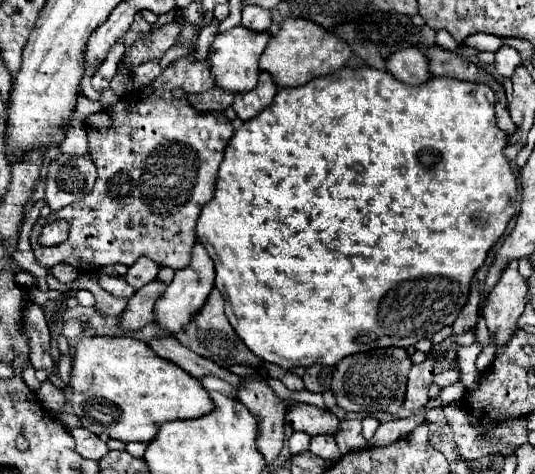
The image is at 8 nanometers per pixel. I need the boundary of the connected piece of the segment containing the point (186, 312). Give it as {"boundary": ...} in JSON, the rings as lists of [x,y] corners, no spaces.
{"boundary":[[[196,241],[194,249],[192,249],[192,259],[184,269],[178,269],[172,283],[168,285],[166,293],[162,299],[158,299],[156,303],[156,325],[162,331],[174,333],[180,329],[186,329],[188,321],[196,315],[196,311],[202,309],[202,305],[206,303],[210,291],[214,287],[214,263],[208,255],[208,251],[202,247],[200,241]]]}

